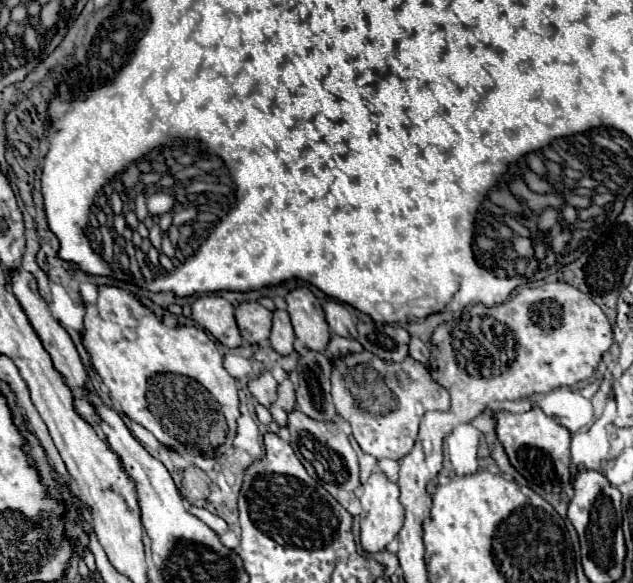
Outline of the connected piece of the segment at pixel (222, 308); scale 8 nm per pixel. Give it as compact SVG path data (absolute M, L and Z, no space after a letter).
M204 293L192 303L192 319L226 347L240 347L242 337L234 321L234 307L220 295Z

